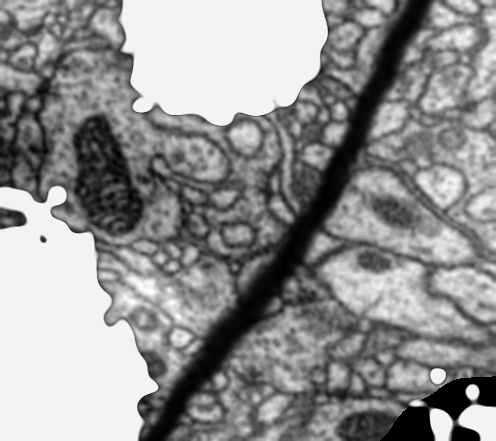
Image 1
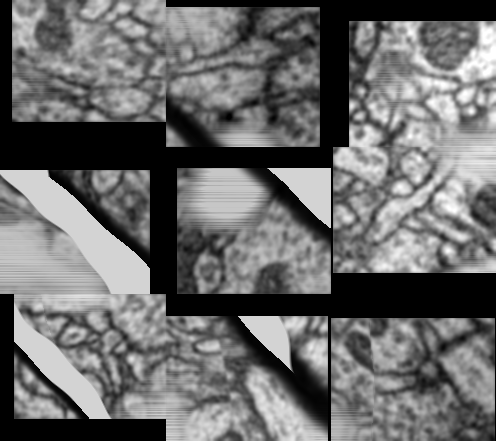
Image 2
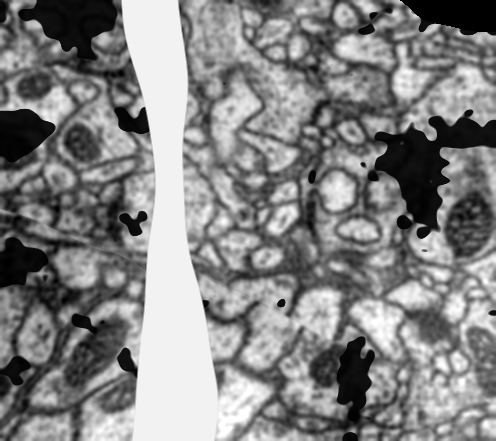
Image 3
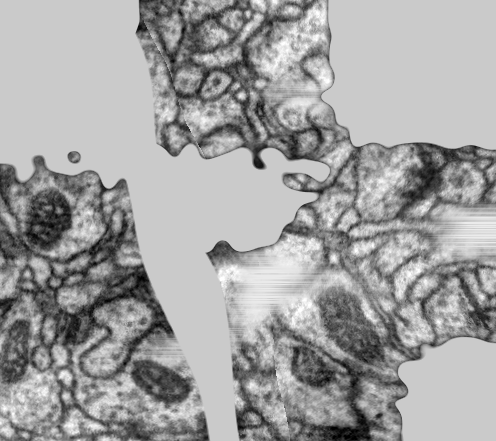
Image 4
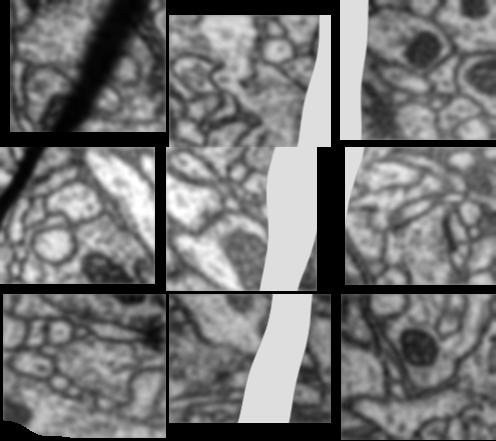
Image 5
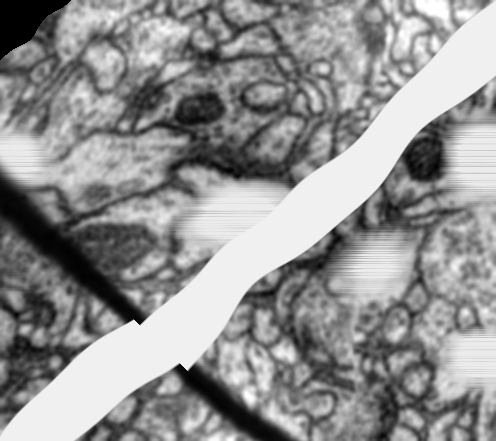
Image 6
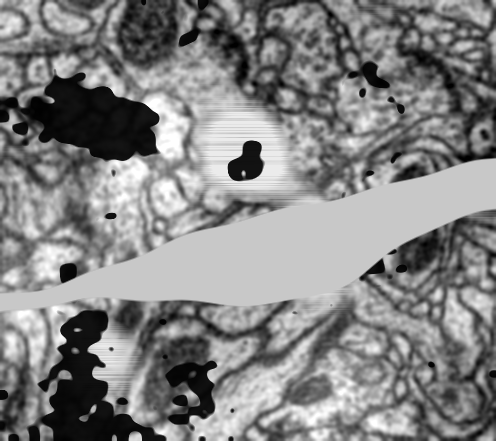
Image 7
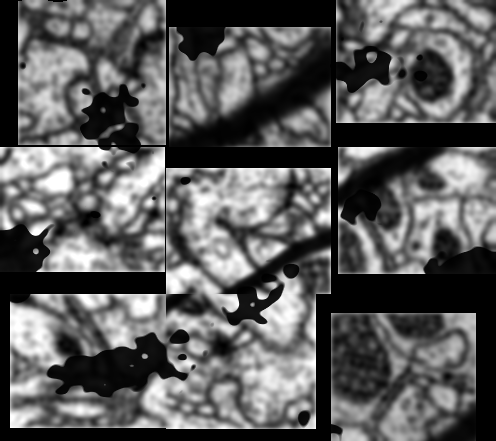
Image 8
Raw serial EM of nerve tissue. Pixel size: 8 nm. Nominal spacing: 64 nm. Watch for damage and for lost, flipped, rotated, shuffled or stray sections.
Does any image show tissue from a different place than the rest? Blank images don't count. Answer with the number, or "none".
none

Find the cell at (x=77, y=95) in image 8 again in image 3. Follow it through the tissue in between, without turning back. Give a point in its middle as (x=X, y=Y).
(x=329, y=65)

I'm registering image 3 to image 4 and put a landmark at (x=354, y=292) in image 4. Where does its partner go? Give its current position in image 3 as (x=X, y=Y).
(x=101, y=313)

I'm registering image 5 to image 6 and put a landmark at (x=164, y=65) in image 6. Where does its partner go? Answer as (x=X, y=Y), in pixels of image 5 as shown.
(x=110, y=340)

